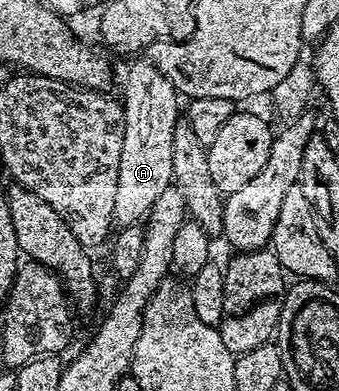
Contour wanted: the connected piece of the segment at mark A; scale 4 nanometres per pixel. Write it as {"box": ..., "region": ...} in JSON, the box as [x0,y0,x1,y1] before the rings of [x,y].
{"box":[114,58,180,229],"region":[[[137,58],[126,73],[126,94],[120,100],[126,110],[124,115],[124,147],[120,151],[120,179],[116,179],[116,215],[114,223],[118,229],[126,229],[129,225],[137,225],[149,214],[150,208],[160,199],[160,195],[171,188],[174,180],[172,171],[172,135],[176,131],[176,123],[180,119],[180,95],[168,83],[149,58]]]}

